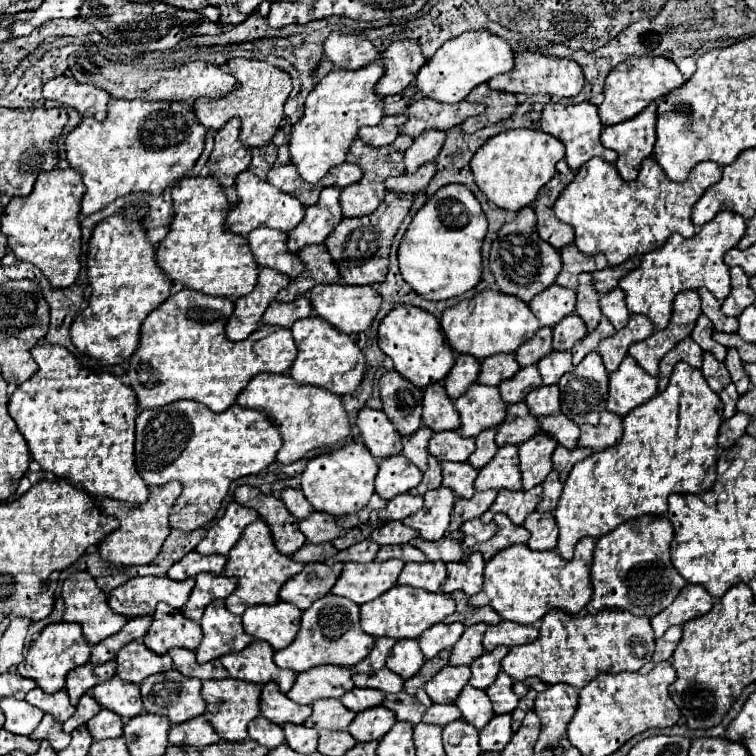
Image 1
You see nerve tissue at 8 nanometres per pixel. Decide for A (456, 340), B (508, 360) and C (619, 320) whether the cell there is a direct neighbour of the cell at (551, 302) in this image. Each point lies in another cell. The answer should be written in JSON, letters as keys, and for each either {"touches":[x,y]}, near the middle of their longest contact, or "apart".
{"A":{"touches":[534,315]},"B":"apart","C":"apart"}

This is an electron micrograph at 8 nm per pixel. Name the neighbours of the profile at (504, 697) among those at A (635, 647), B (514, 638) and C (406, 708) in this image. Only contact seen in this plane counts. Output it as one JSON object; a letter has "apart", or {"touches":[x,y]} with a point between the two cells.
{"A":{"touches":[508,675]},"B":"apart","C":"apart"}

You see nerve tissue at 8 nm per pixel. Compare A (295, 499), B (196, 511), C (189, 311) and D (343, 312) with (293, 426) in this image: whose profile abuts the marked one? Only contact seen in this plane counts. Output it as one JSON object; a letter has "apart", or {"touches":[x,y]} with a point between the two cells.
{"A":"apart","B":{"touches":[270,420]},"C":{"touches":[257,375]},"D":"apart"}

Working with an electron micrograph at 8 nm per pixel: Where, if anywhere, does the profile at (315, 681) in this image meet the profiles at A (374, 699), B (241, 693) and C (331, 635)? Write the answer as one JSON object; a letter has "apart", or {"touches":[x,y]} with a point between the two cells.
{"A":{"touches":[346,693]},"B":"apart","C":{"touches":[324,664]}}

